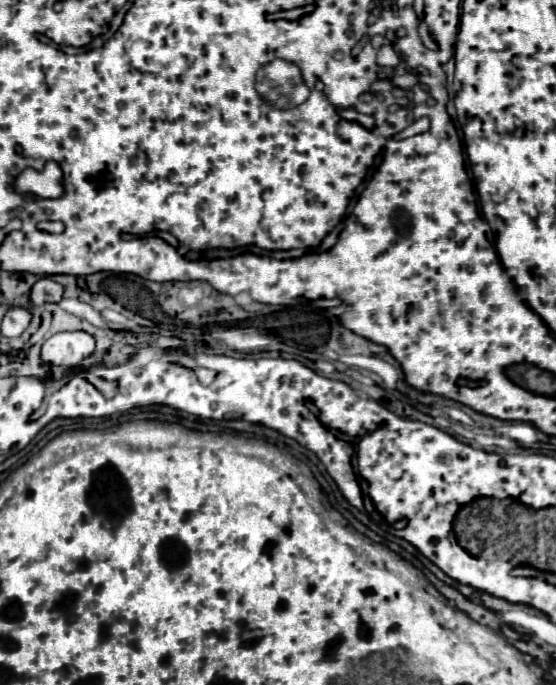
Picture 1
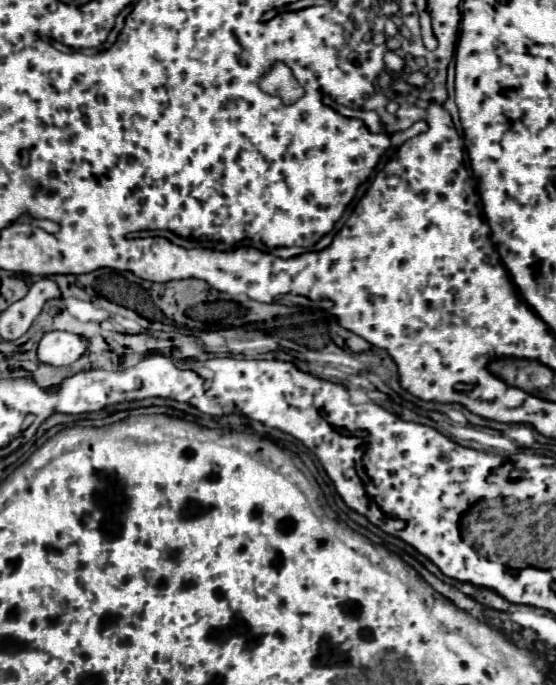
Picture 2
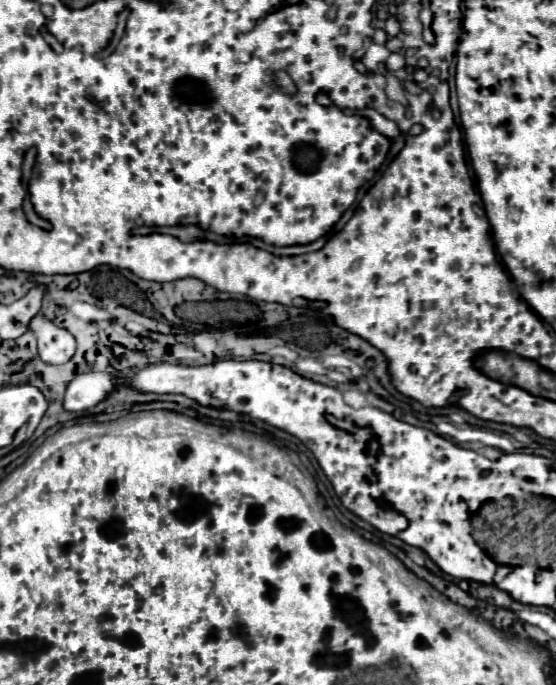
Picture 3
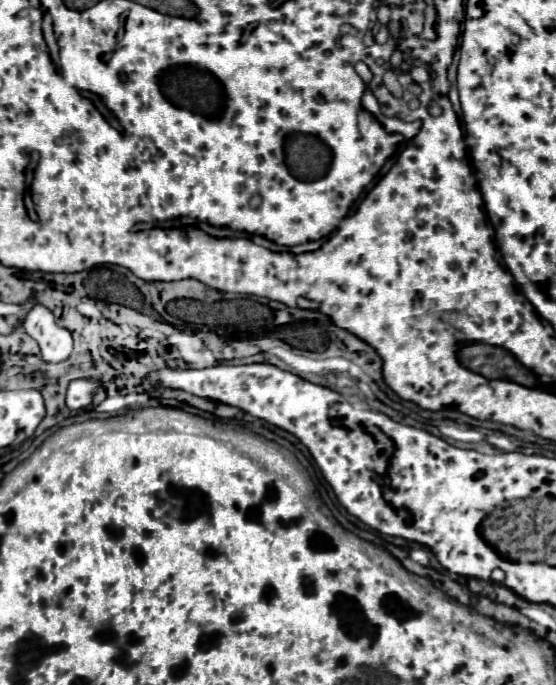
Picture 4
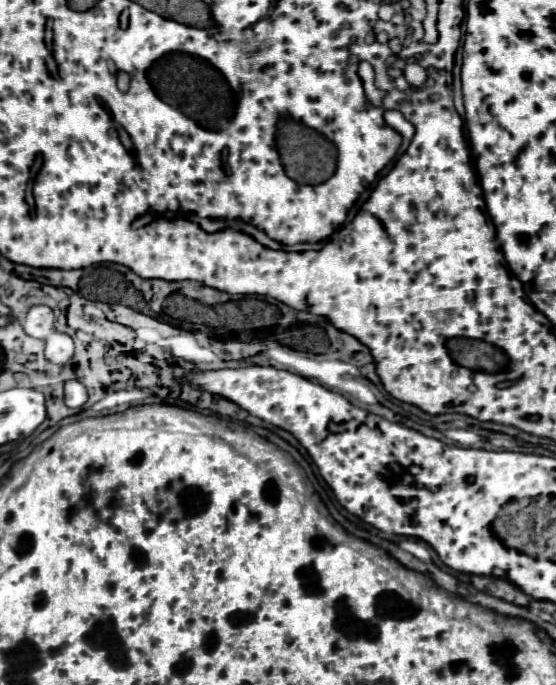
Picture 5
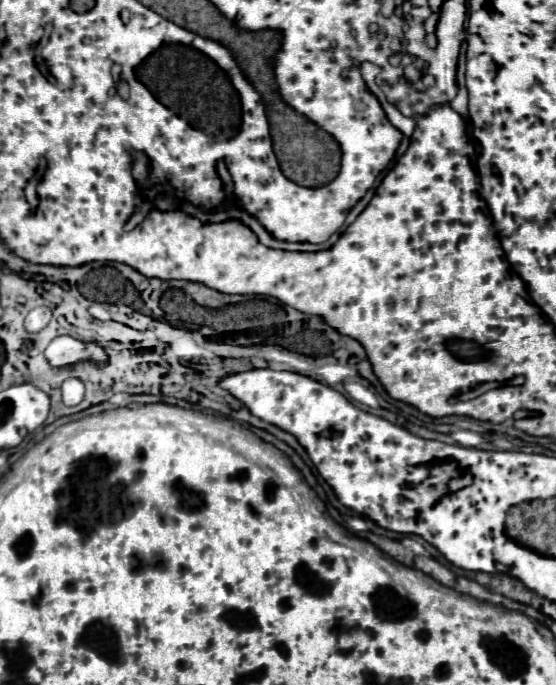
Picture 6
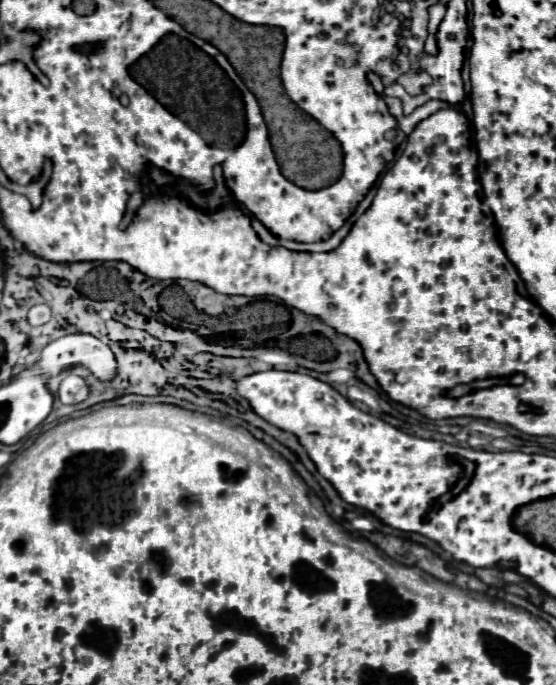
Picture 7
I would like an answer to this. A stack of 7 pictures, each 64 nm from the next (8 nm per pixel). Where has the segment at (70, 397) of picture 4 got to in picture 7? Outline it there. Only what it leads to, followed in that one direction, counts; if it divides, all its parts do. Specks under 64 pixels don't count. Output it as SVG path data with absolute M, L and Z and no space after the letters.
M66 376L60 384L60 400L62 404L78 404L82 400L86 400L88 396L88 386L84 382L84 378L80 376Z

